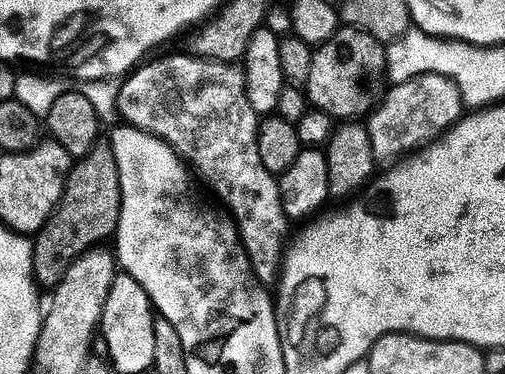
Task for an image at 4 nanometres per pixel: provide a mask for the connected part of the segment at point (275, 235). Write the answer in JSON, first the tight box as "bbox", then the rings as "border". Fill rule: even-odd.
{"bbox":[117,54,290,286],"border":[[[191,54],[183,55],[184,56],[172,56],[169,60],[149,59],[147,62],[139,65],[139,67],[119,85],[120,93],[117,98],[119,119],[123,121],[127,127],[137,128],[146,134],[157,136],[159,140],[167,142],[168,145],[190,165],[193,173],[195,173],[199,179],[201,176],[201,178],[212,187],[213,194],[225,204],[223,207],[227,209],[232,219],[236,221],[236,229],[240,232],[240,243],[243,244],[244,248],[248,251],[248,257],[252,263],[254,274],[260,279],[261,284],[265,286],[275,285],[277,281],[279,281],[280,270],[284,263],[286,245],[290,240],[290,232],[288,236],[290,221],[286,210],[282,206],[279,179],[272,176],[270,170],[266,170],[266,165],[262,163],[262,154],[258,152],[258,134],[260,133],[260,121],[262,117],[254,110],[254,106],[250,106],[250,98],[246,94],[246,78],[244,77],[243,67],[241,67],[239,63],[227,64],[226,62],[214,62],[213,60],[197,60],[196,57]]]}

